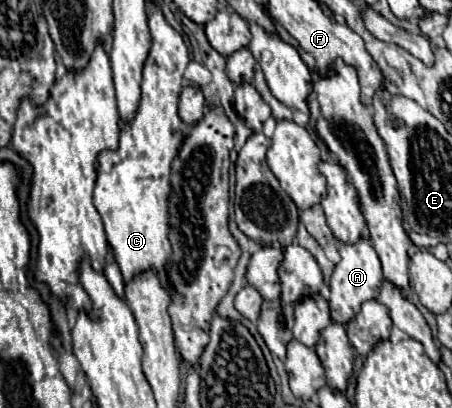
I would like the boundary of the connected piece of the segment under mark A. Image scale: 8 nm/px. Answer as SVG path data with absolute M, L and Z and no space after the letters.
M361 238L357 244L341 244L341 262L335 266L333 276L329 280L331 296L329 296L329 308L331 308L331 320L339 324L347 324L357 316L359 306L365 300L377 298L381 284L383 284L383 272L381 262L377 258L377 252L369 238Z

